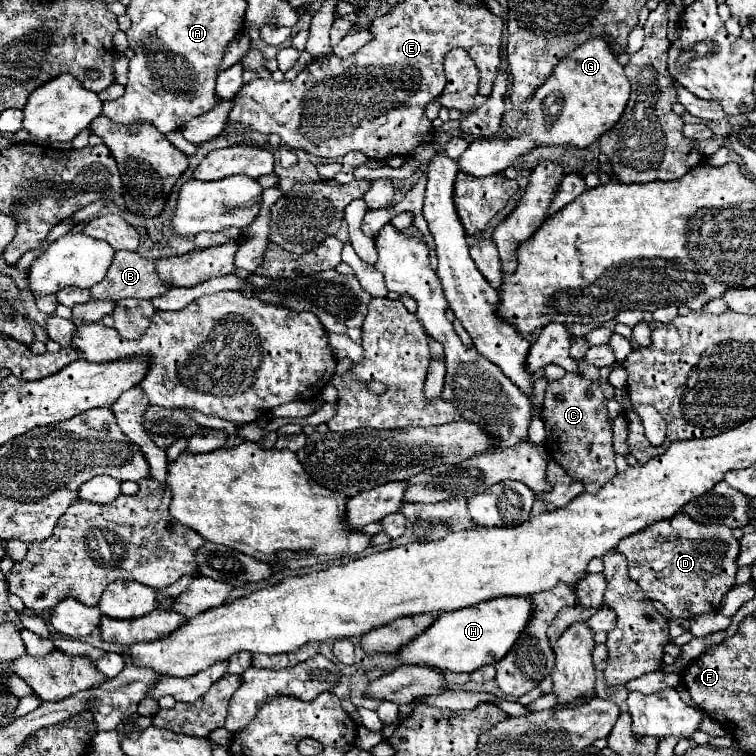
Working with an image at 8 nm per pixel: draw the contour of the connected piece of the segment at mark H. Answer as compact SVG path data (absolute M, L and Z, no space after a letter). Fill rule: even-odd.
M496 597L472 607L440 613L432 627L428 627L420 637L400 651L400 661L410 665L440 667L456 673L472 673L484 665L500 661L500 657L504 657L518 641L530 619L530 597Z

